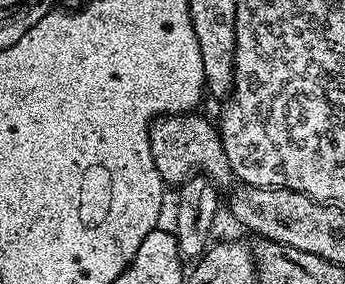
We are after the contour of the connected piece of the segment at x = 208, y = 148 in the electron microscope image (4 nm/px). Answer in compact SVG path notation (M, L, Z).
M201 112L166 114L156 119L149 127L149 139L155 168L170 187L180 187L182 182L196 174L215 180L216 185L221 188L230 185L233 169L227 160L227 152L223 152L218 127L214 123L212 126Z

